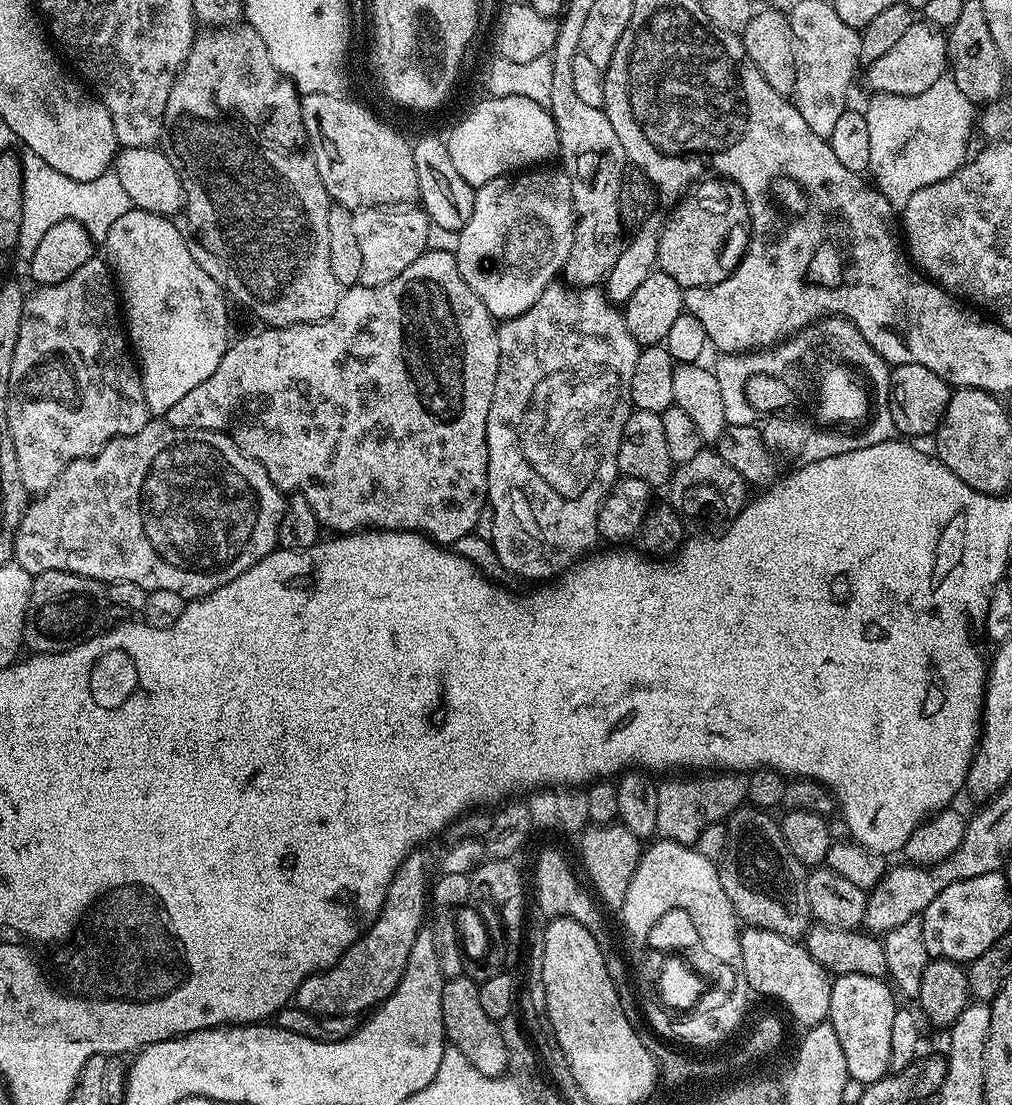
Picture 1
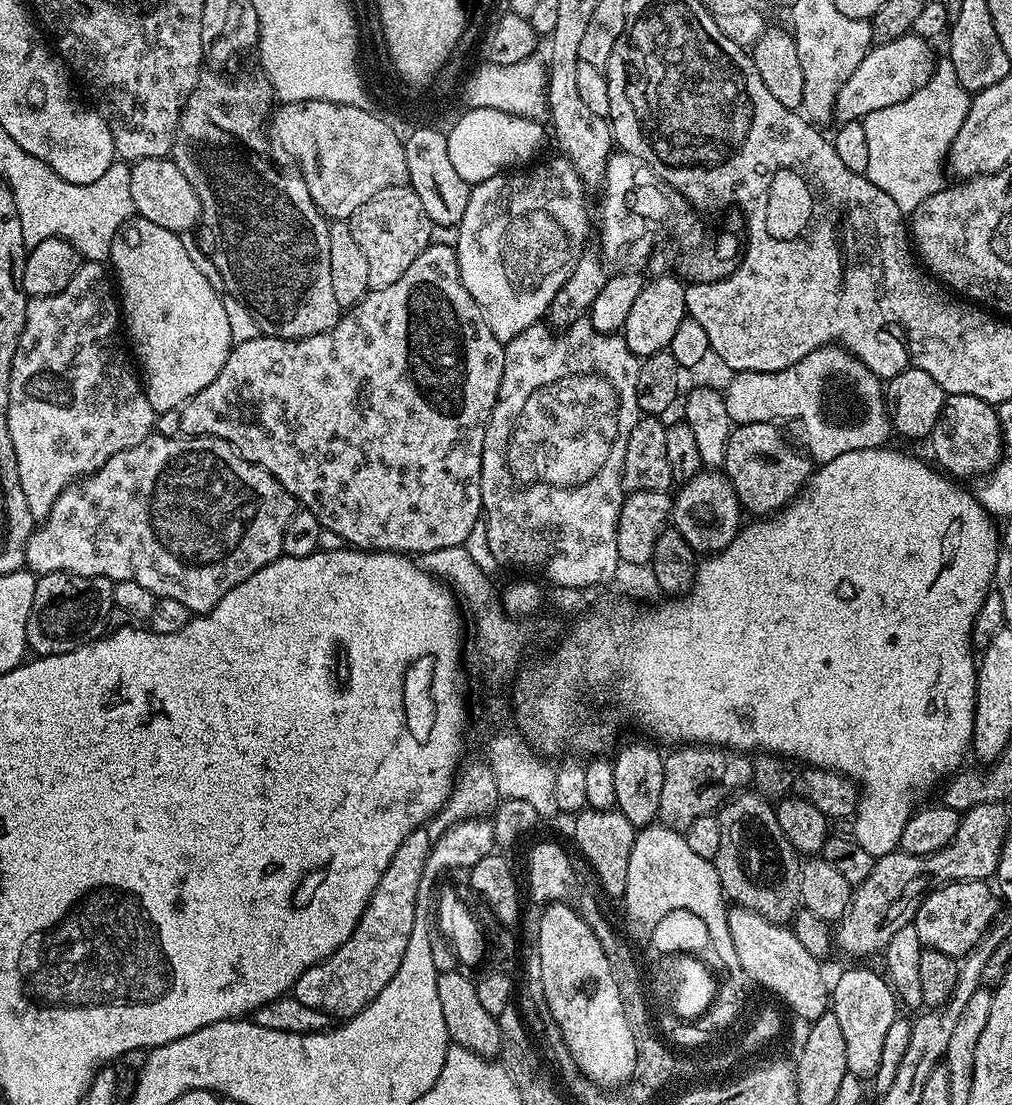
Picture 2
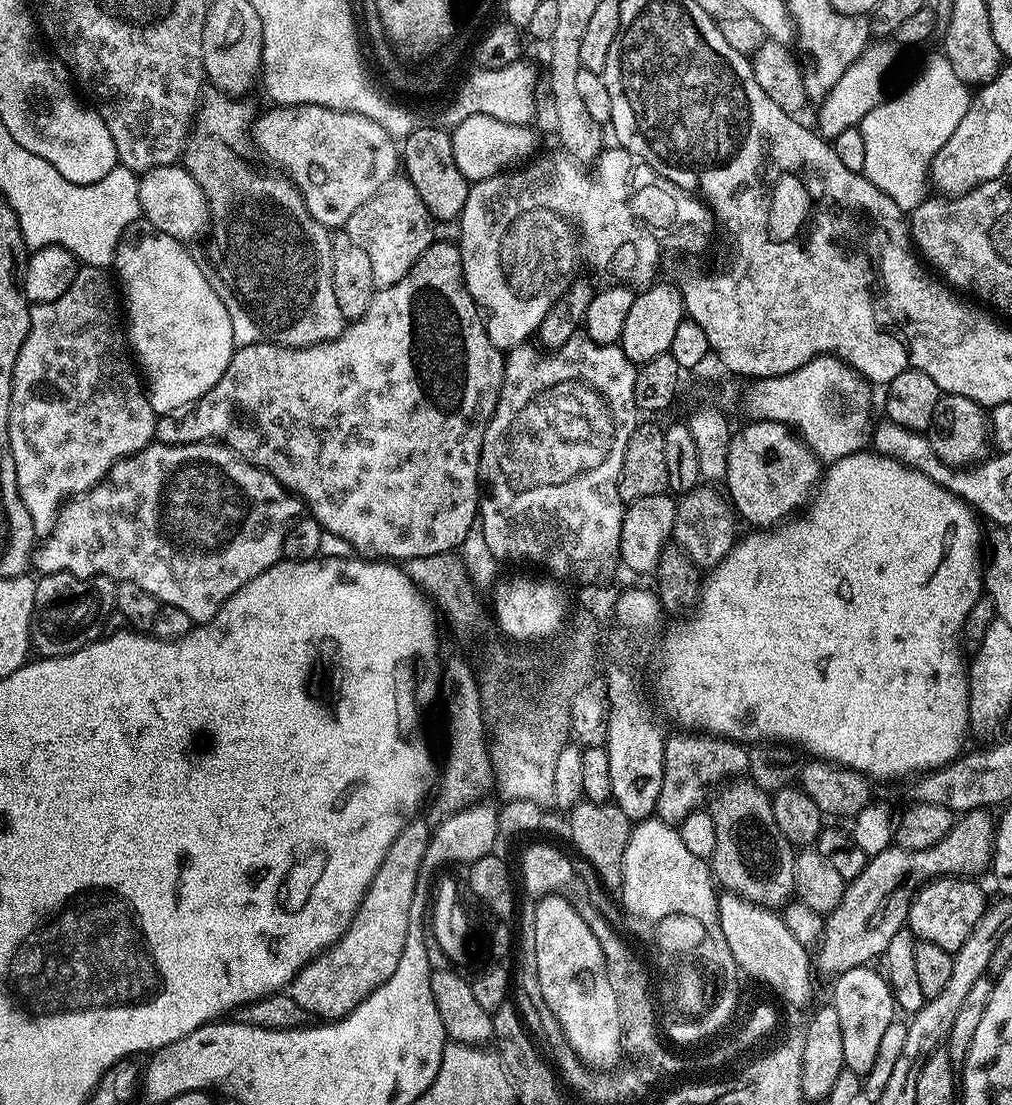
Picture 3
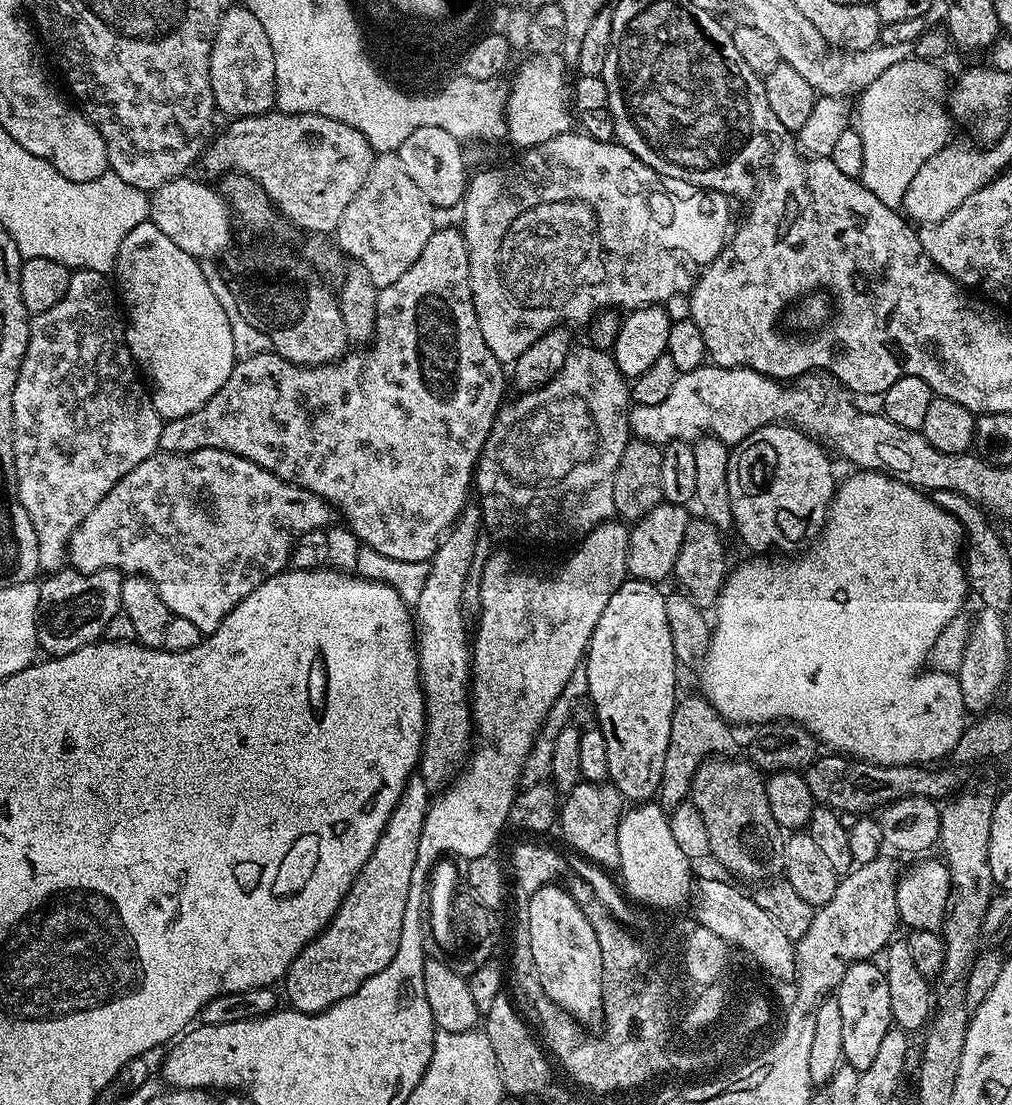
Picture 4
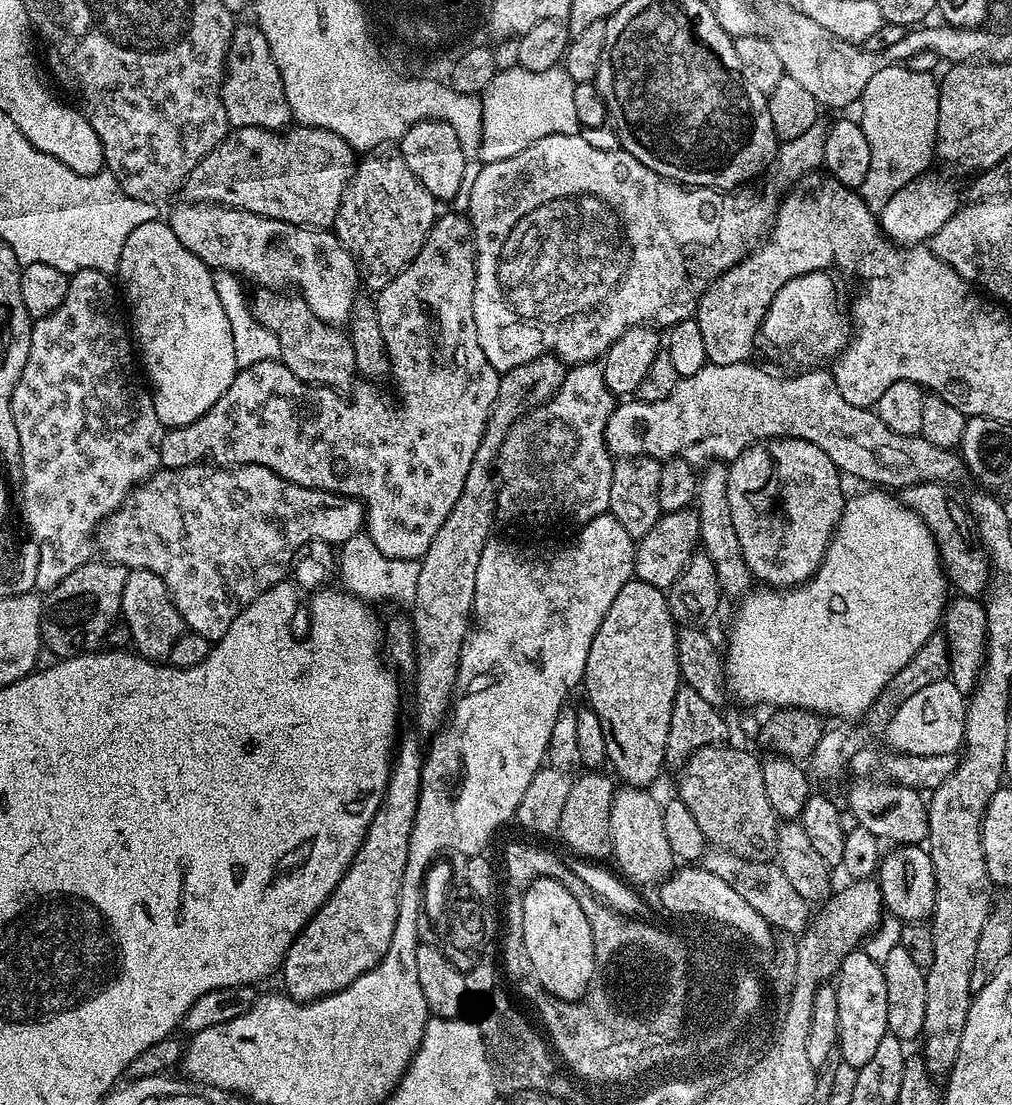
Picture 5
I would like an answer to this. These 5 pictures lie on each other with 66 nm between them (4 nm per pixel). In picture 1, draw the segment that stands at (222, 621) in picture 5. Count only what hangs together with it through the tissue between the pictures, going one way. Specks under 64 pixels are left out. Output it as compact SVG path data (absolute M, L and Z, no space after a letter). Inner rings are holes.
M160 418L149 419L148 424L138 430L138 434L114 438L96 456L70 462L50 486L50 490L37 495L33 500L36 501L33 504L31 501L24 509L12 551L15 563L20 564L22 570L29 572L32 577L50 570L62 570L79 576L89 576L101 582L138 582L138 586L147 588L149 592L171 590L185 602L209 596L214 590L226 586L226 582L234 582L238 574L250 570L250 566L262 562L262 558L275 552L278 547L278 526L282 522L286 507L285 493L272 481L270 474L266 474L266 470L256 460L245 456L243 450L229 436L205 428L175 428Z

